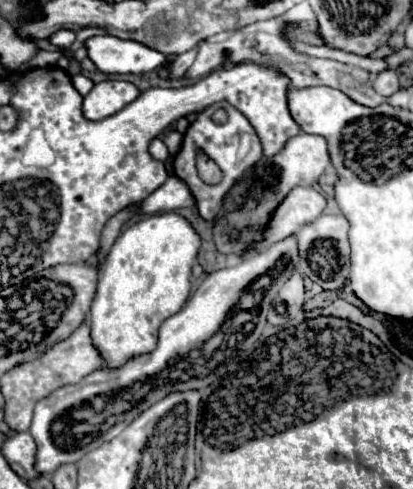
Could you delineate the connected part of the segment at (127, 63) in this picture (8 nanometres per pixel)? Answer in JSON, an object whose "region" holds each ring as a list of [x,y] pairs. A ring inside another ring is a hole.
{"region":[[[103,35],[103,37],[89,37],[85,43],[87,49],[87,57],[95,63],[95,67],[101,73],[147,73],[159,65],[163,65],[167,61],[167,57],[151,47],[145,47],[137,41],[123,41],[117,39],[113,35]]]}

